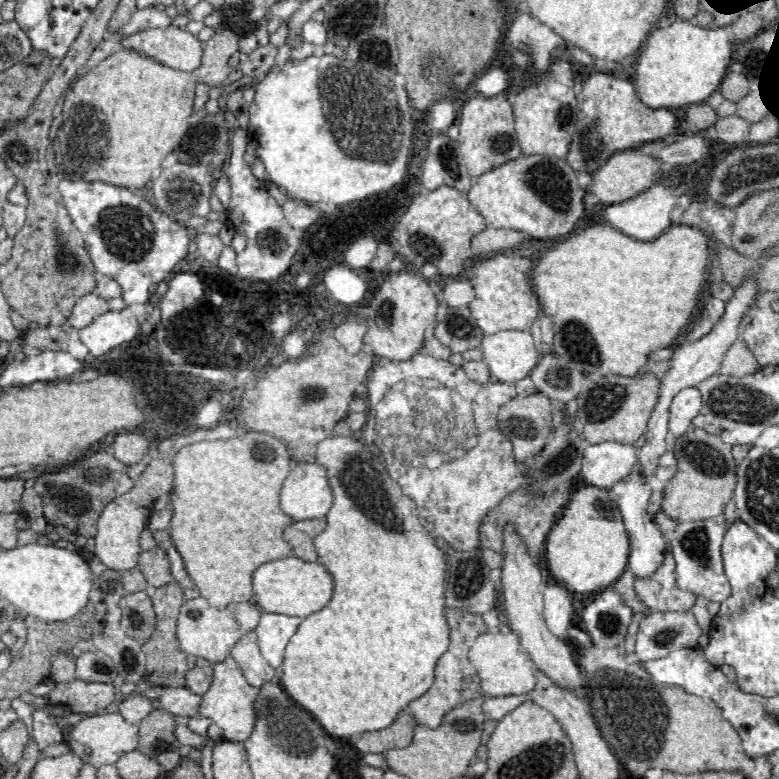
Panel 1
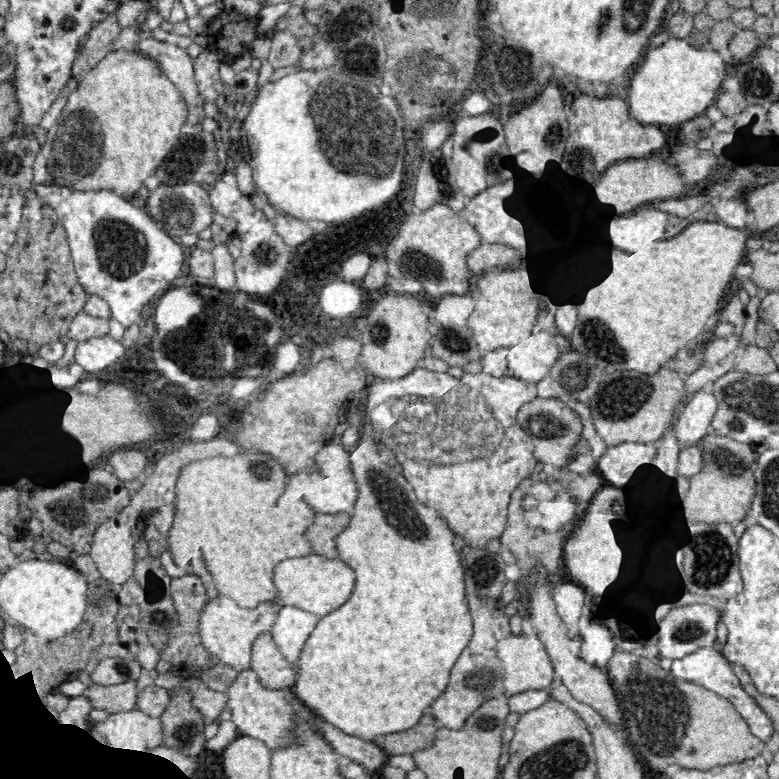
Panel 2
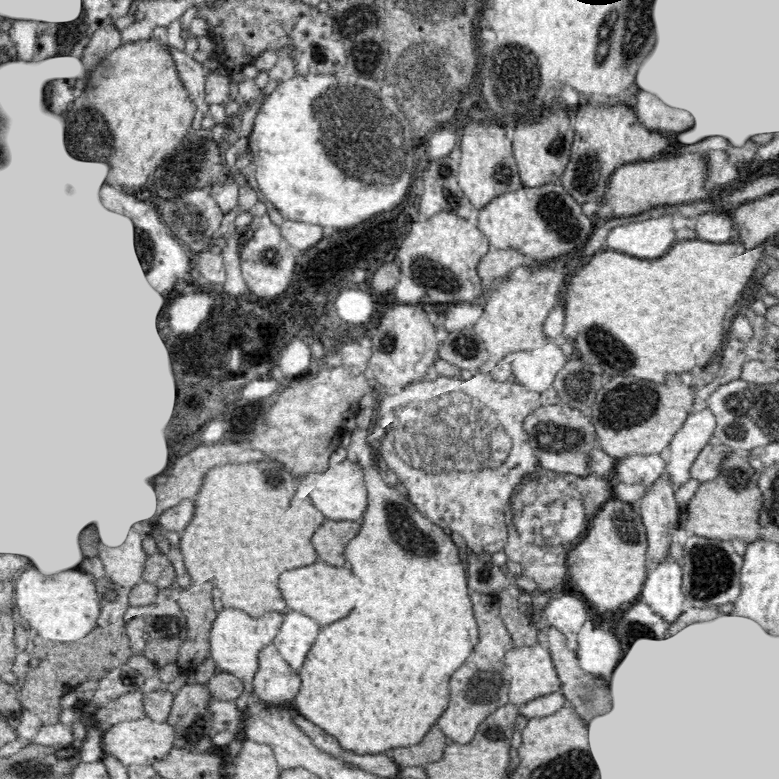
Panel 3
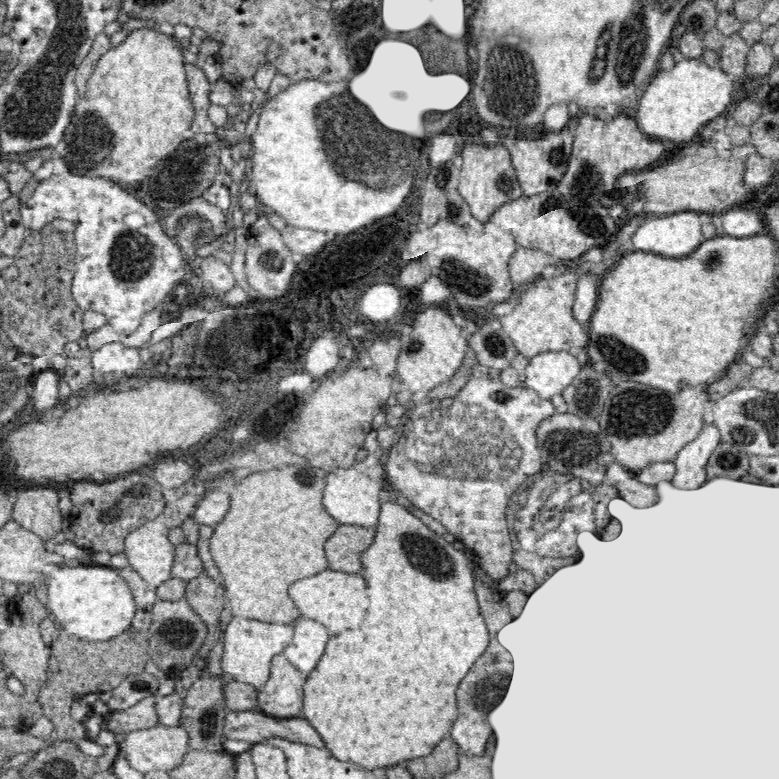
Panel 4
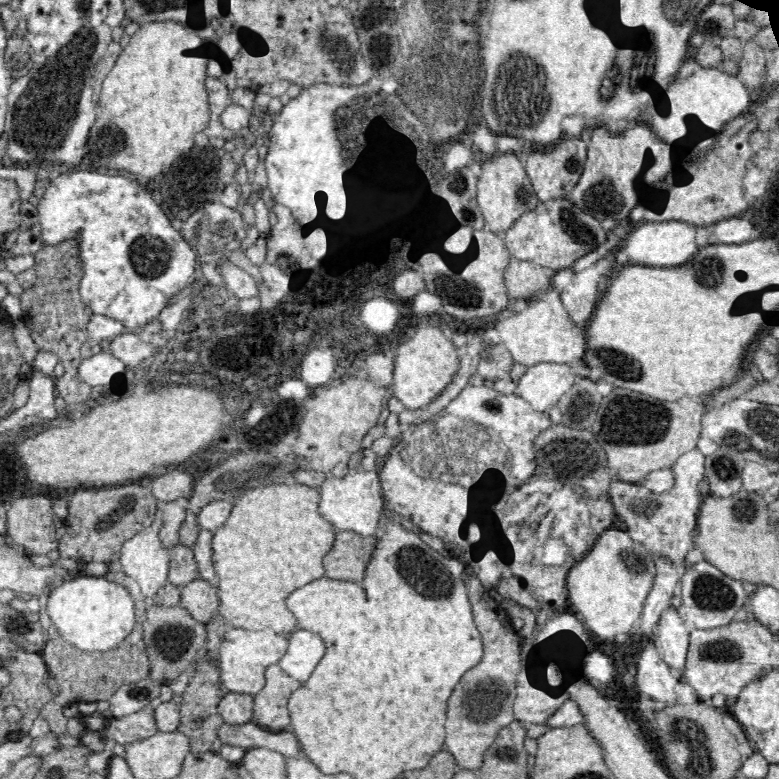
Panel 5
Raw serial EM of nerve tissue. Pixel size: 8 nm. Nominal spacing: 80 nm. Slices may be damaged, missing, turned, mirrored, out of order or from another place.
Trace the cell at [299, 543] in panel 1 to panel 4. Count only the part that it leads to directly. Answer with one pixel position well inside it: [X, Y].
[343, 551]

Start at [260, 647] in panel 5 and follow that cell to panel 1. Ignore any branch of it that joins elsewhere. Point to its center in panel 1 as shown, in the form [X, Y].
[204, 630]

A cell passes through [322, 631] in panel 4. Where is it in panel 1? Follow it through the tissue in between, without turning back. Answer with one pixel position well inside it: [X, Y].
[275, 632]

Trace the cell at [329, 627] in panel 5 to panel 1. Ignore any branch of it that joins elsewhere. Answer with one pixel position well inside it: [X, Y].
[291, 586]

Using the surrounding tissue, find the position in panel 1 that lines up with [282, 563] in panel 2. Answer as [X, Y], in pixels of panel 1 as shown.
[270, 571]

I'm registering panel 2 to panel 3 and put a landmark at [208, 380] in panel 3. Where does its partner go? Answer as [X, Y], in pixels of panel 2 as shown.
[205, 383]

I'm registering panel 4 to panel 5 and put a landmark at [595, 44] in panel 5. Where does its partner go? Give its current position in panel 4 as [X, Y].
[583, 47]

